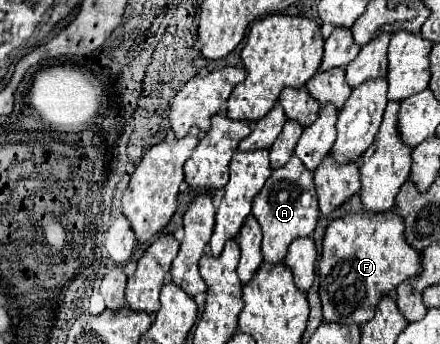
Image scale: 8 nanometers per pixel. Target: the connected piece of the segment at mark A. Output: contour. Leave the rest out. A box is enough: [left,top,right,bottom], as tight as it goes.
[251,155,319,265]

